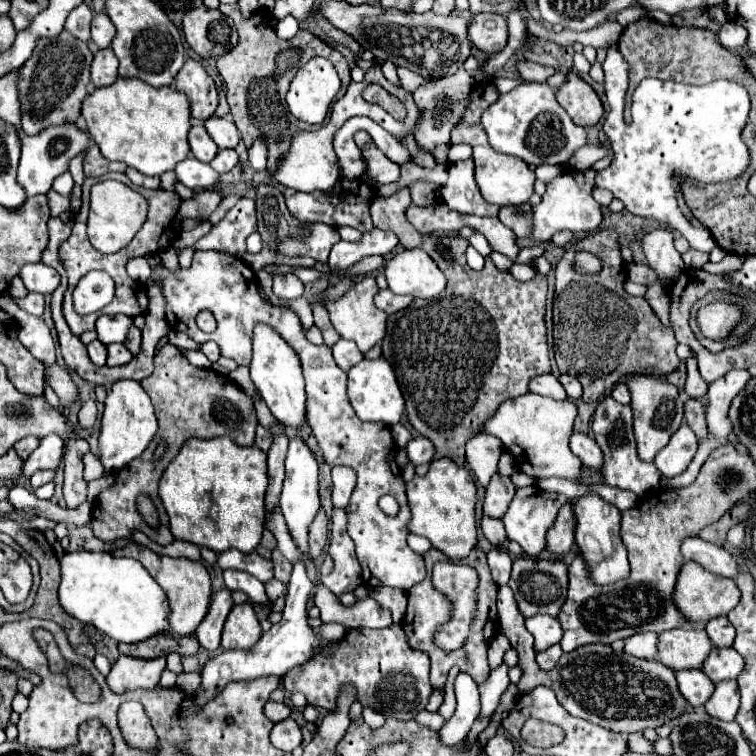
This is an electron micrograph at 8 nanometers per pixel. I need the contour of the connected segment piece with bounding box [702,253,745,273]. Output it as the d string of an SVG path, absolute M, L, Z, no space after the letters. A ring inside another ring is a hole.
M729 253L721 263L712 263L708 261L702 269L704 271L711 271L711 273L735 273L741 269L745 257L739 257L739 255L733 255Z

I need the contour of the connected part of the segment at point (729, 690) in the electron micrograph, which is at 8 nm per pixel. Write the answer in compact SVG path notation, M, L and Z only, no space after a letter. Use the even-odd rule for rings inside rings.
M737 681L717 683L715 693L705 703L705 709L715 719L733 721L737 711L739 711L739 687L737 687Z

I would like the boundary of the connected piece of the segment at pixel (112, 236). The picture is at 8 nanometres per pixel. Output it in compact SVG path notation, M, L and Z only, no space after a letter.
M99 181L91 187L91 211L89 211L89 241L101 253L115 253L123 249L145 222L148 203L133 189L119 181Z

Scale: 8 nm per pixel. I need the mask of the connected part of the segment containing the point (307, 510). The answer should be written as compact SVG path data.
M301 437L289 439L285 469L287 469L287 475L285 475L279 505L281 505L281 511L285 515L285 521L287 521L287 527L293 535L293 539L297 541L299 549L307 555L307 529L309 529L315 513L319 511L321 501L319 501L319 485L317 485L319 483L317 481L317 469L319 469L317 467L317 457L313 455L313 451L307 447L307 443Z

